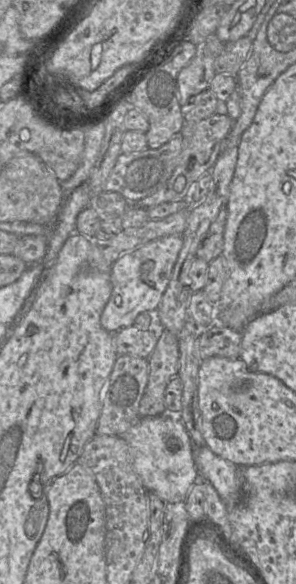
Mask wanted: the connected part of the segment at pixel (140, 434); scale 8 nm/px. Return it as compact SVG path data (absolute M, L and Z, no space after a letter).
M165 415L141 417L120 437L131 449L134 469L147 492L155 493L167 503L185 502L191 487L201 478L194 462L194 446L183 422Z

